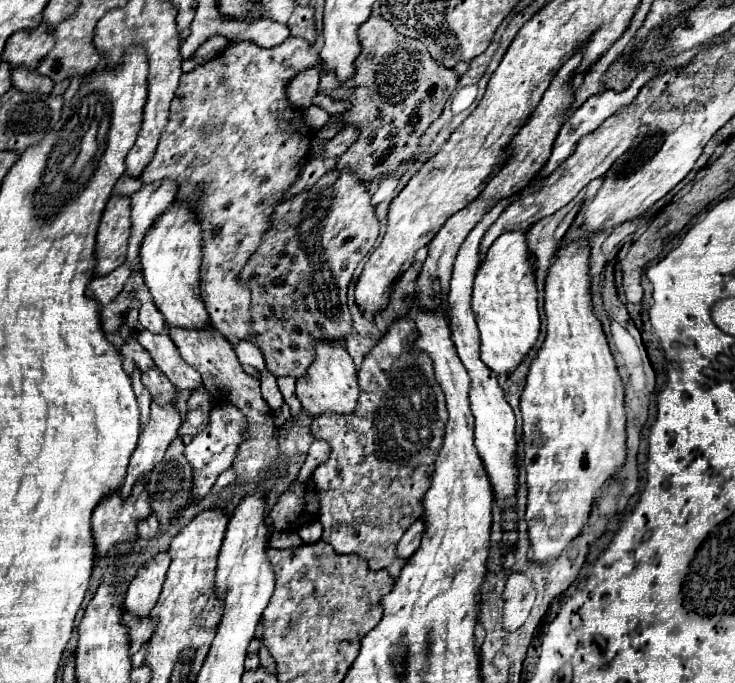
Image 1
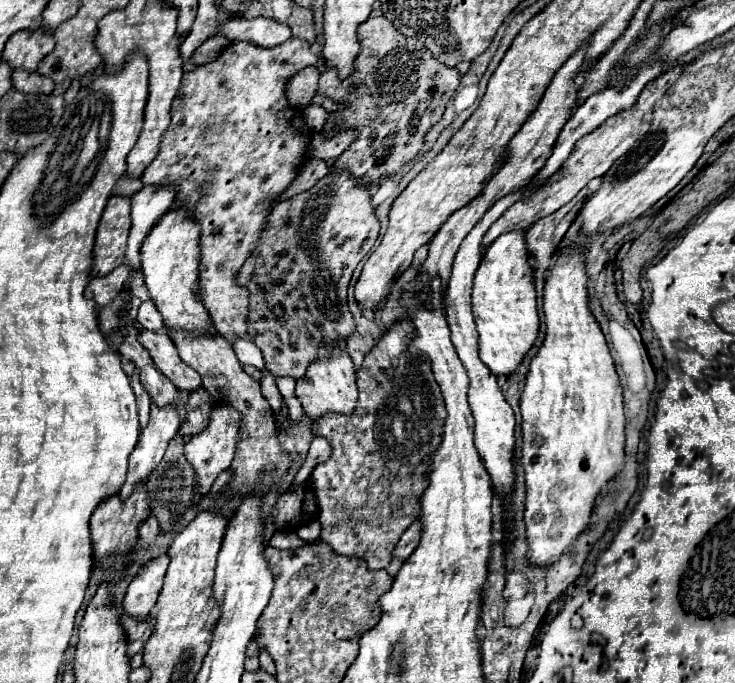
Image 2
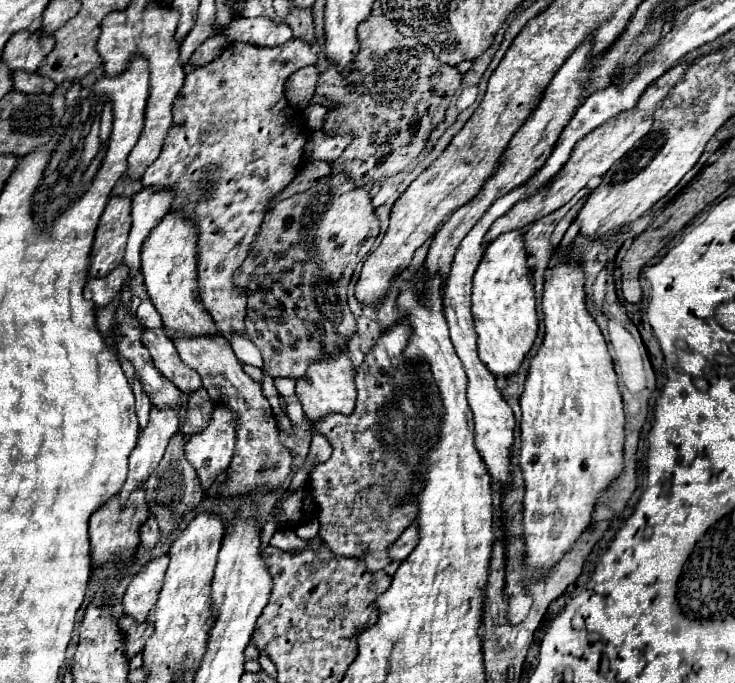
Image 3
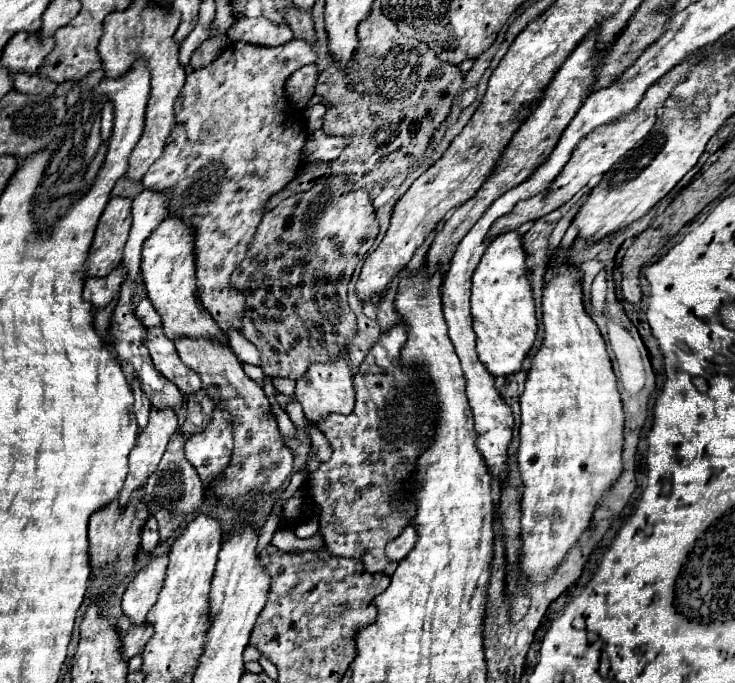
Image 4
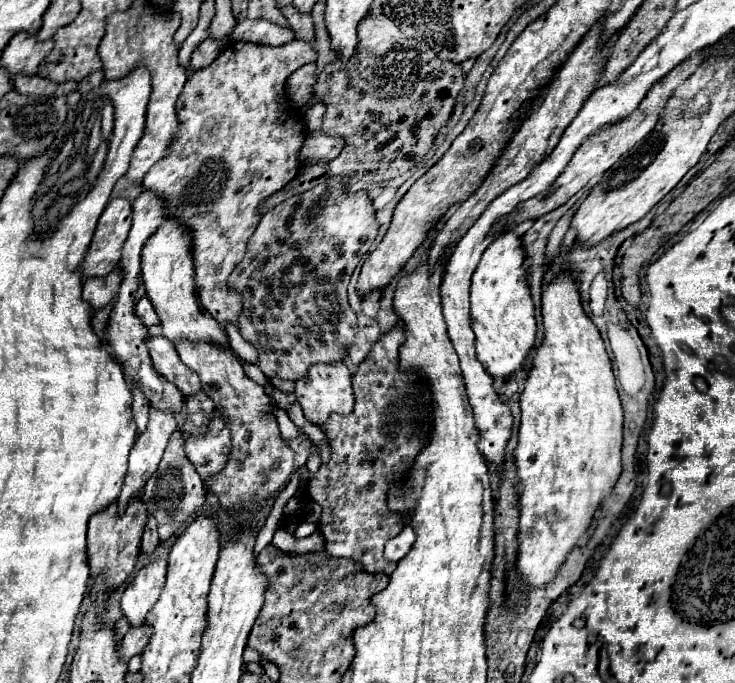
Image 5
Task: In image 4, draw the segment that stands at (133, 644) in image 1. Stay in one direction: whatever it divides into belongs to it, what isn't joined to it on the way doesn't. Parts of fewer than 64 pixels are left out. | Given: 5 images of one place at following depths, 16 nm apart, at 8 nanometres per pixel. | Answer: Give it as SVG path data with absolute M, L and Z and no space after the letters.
M122 616L116 622L116 630L118 630L118 636L122 640L120 654L124 660L130 660L132 656L140 654L148 642L148 636L152 634L152 628L148 628L148 624L134 626L126 616Z

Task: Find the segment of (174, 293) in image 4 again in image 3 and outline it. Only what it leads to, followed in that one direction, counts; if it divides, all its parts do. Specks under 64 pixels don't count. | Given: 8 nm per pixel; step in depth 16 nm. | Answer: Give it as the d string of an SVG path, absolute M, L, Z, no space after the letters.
M166 214L142 244L142 276L148 296L162 316L164 334L174 338L176 334L186 334L192 338L200 336L222 336L216 328L212 316L200 304L198 284L196 284L196 226L186 222L180 214Z

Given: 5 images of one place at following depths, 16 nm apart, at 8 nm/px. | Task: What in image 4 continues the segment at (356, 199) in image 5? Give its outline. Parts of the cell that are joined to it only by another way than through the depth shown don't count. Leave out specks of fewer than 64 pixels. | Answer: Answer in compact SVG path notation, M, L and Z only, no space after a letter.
M328 176L324 178L322 182L318 182L314 188L310 188L308 192L302 192L302 194L296 194L296 196L290 196L286 200L282 200L274 210L266 212L252 242L248 244L248 252L246 252L246 258L240 262L240 266L232 272L230 276L230 284L232 288L236 288L244 300L246 300L246 306L244 306L244 314L242 314L242 328L240 328L240 334L250 340L258 352L260 352L260 368L266 376L270 378L290 378L290 380L298 380L306 374L308 366L312 362L330 362L330 360L338 360L350 346L350 342L354 340L356 336L356 316L354 312L350 310L348 306L348 300L346 300L346 286L350 282L350 276L354 272L354 268L358 266L358 262L362 260L362 256L366 256L366 252L370 250L370 246L374 244L378 236L378 220L374 216L374 208L372 208L372 202L368 198L368 192L366 190L356 190L356 192L350 192L350 184L344 182L344 178L340 176Z

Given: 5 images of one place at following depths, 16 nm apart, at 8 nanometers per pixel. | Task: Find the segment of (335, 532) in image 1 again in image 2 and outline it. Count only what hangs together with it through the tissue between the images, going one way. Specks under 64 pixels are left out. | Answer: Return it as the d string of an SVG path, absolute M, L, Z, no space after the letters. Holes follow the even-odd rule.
M400 320L392 324L376 346L364 358L360 370L356 372L358 384L358 402L350 416L344 414L326 414L322 420L312 424L312 432L324 436L332 446L332 456L328 462L318 464L310 474L310 486L320 506L320 538L332 548L332 552L342 556L356 556L368 564L368 570L384 570L392 564L392 556L388 548L396 544L400 532L408 528L416 520L416 504L412 504L412 496L424 488L420 484L420 460L428 460L432 448L440 444L440 428L444 422L444 402L440 396L440 388L432 376L430 364L424 358L406 356L404 348L412 338L410 320ZM406 394L406 412L400 410L398 400ZM406 428L406 452L398 444L398 438L404 436Z

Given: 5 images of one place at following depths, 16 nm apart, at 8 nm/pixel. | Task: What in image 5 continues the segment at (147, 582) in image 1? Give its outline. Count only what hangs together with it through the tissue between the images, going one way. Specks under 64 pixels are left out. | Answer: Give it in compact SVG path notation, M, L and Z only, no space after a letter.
M152 560L126 586L122 594L122 612L132 626L144 624L146 614L160 598L160 592L164 590L166 564L168 560Z

